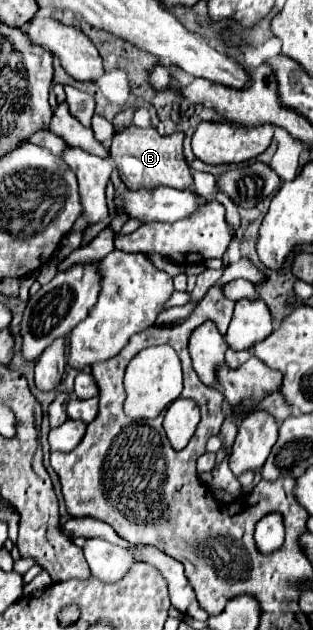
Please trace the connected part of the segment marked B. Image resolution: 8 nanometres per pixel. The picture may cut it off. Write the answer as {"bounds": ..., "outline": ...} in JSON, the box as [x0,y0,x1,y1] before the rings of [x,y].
{"bounds":[109,125,191,189],"outline":[[[127,125],[119,131],[115,131],[109,147],[109,155],[115,161],[115,167],[119,171],[121,181],[127,189],[143,189],[143,187],[173,187],[173,189],[189,189],[191,169],[183,157],[183,133],[173,135],[159,135],[153,127],[135,127]]]}

